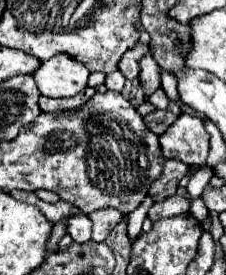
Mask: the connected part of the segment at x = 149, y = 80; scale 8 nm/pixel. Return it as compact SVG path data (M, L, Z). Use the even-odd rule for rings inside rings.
M147 53L141 61L141 73L139 73L139 83L145 89L145 97L153 95L159 85L161 85L161 77L159 77L159 65L153 61L151 53Z

